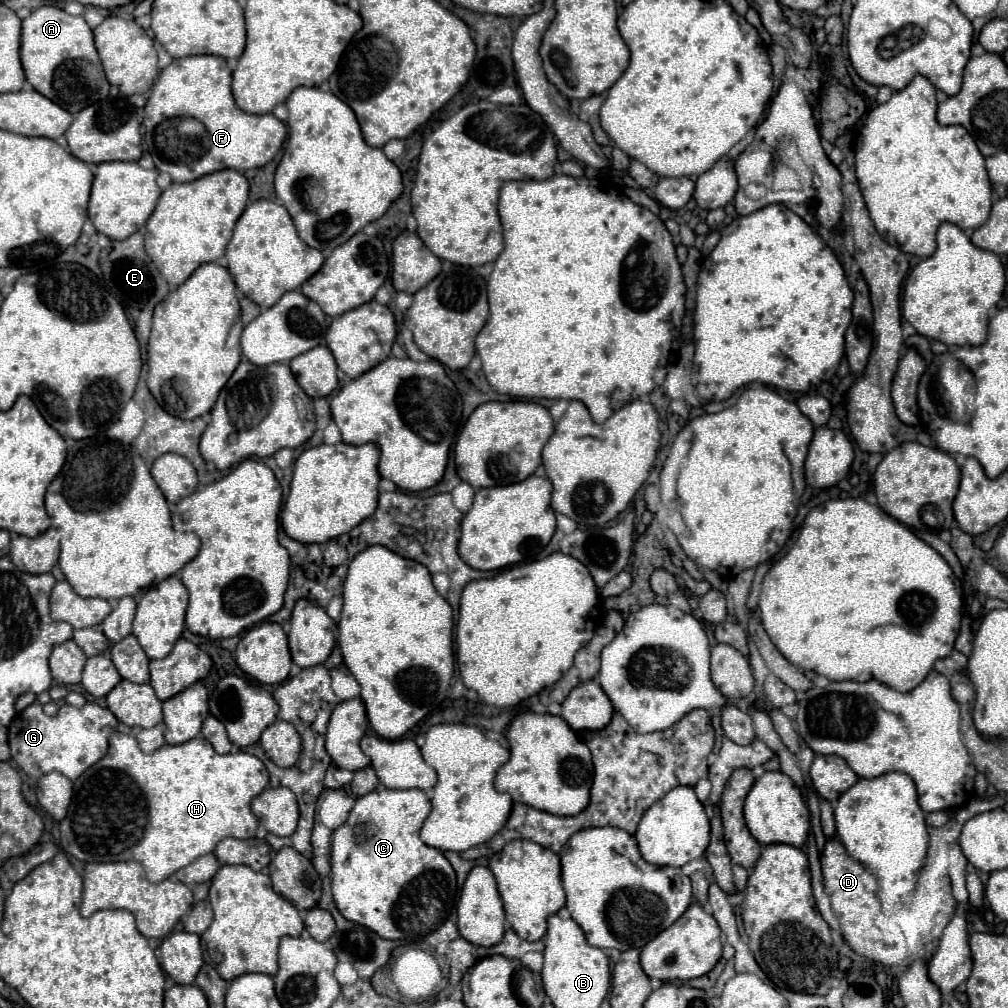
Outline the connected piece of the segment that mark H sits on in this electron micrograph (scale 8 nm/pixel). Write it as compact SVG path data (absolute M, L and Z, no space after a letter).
M114 732L110 736L108 754L74 782L74 802L70 804L66 820L60 822L62 850L82 862L136 860L144 864L150 882L160 882L198 856L214 852L222 838L254 838L258 818L252 814L250 802L268 783L268 770L262 760L244 750L236 754L218 754L202 736L200 740L192 738L176 746L164 744L152 754L144 754L134 736Z

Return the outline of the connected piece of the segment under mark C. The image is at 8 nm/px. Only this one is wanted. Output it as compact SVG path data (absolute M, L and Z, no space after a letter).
M376 788L372 790L370 794L366 796L360 796L356 800L356 806L352 808L350 812L350 818L338 828L334 830L332 834L332 852L330 852L330 864L332 864L332 896L334 896L334 902L336 902L336 908L340 910L340 914L346 918L346 920L352 920L352 922L358 922L370 930L374 930L378 936L382 938L388 938L388 940L424 940L430 932L434 932L450 914L452 910L456 908L454 904L458 902L458 886L456 886L456 874L454 874L454 868L450 866L450 862L444 858L444 854L438 850L438 848L432 848L432 846L426 846L422 840L420 840L420 828L424 824L424 820L428 818L430 814L430 800L426 796L424 790L390 790L390 788Z

